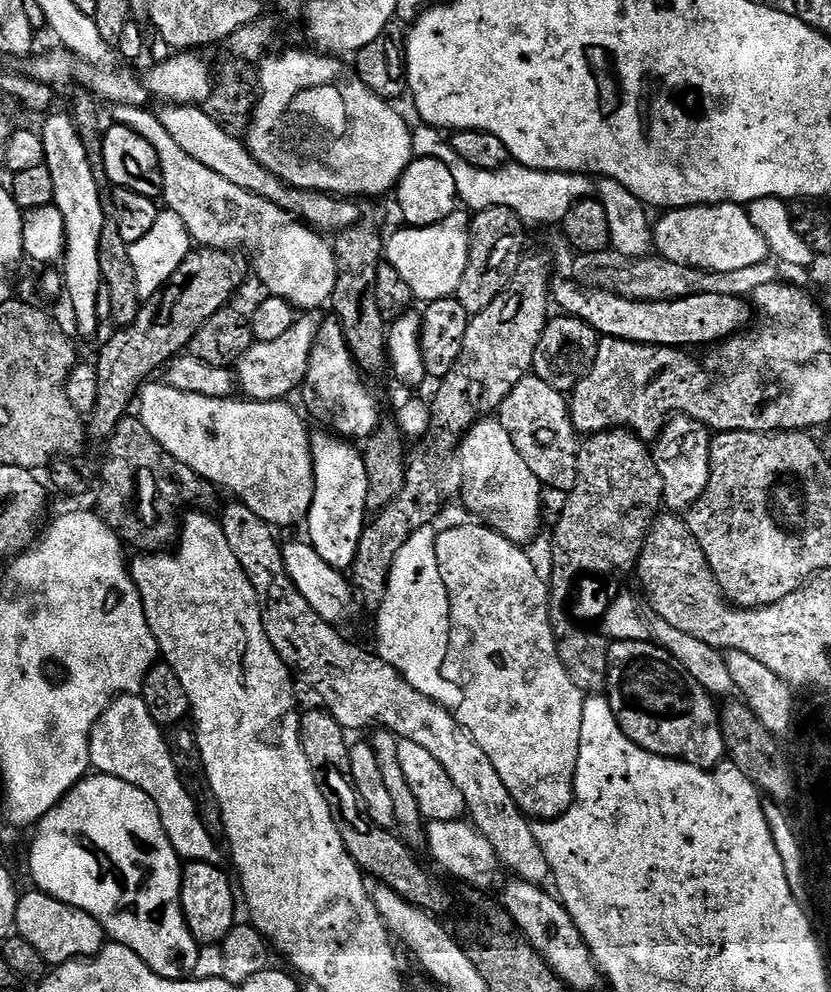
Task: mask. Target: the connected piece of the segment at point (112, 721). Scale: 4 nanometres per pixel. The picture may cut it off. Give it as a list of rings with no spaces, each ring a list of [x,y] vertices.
[[[121,694],[108,705],[108,709],[96,720],[92,733],[88,735],[92,768],[99,775],[113,776],[122,782],[130,782],[142,790],[154,802],[166,830],[166,838],[174,846],[181,861],[206,862],[219,865],[220,852],[212,841],[213,833],[204,818],[201,809],[192,801],[186,785],[180,781],[180,772],[176,769],[176,760],[164,741],[165,734],[156,724],[140,694]]]

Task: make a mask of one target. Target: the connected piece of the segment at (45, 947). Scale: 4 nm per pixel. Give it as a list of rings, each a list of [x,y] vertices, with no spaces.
[[[31,890],[16,902],[14,928],[22,939],[30,942],[38,954],[42,954],[45,965],[59,966],[81,958],[91,958],[106,943],[104,927],[90,914],[54,898],[39,890]]]

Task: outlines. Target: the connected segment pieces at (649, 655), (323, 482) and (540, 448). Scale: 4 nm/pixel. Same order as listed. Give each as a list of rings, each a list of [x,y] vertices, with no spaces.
[[[648,640],[611,641],[606,695],[622,734],[642,750],[709,770],[725,759],[717,703],[697,680],[674,666],[668,651],[659,644]]]
[[[325,429],[316,431],[310,434],[315,488],[306,521],[306,538],[324,562],[346,572],[357,556],[358,542],[368,520],[366,497],[369,478],[363,451],[357,445]]]
[[[534,374],[524,376],[500,404],[497,419],[510,434],[518,454],[543,487],[567,494],[577,484],[577,466],[582,442],[573,426],[567,397]]]

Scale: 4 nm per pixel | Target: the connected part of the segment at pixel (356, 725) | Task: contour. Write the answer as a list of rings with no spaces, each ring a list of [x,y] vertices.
[[[231,503],[225,506],[224,516],[219,517],[220,529],[226,534],[226,542],[230,542],[230,550],[234,550],[234,558],[238,558],[242,570],[250,578],[250,586],[254,586],[256,597],[260,599],[260,613],[266,638],[270,638],[270,646],[274,646],[283,664],[296,675],[297,681],[299,683],[301,681],[310,689],[308,696],[316,703],[313,705],[320,705],[323,711],[329,712],[349,733],[356,732],[359,728],[384,729],[392,732],[400,740],[418,742],[422,750],[434,754],[434,758],[442,762],[442,770],[450,774],[450,782],[454,782],[454,786],[462,790],[464,806],[471,823],[475,824],[476,829],[488,839],[490,846],[494,846],[494,854],[498,854],[501,865],[507,871],[509,868],[513,877],[531,884],[547,885],[552,871],[546,862],[546,856],[542,854],[542,846],[538,846],[535,827],[514,802],[514,798],[510,798],[510,790],[502,786],[502,778],[498,778],[498,770],[494,770],[490,758],[482,754],[482,746],[478,746],[478,742],[474,742],[474,738],[464,731],[464,727],[457,722],[455,715],[449,709],[447,712],[442,705],[435,704],[432,701],[435,699],[431,695],[416,692],[404,680],[404,675],[394,670],[394,666],[390,666],[373,651],[369,649],[366,651],[346,640],[335,625],[322,619],[314,610],[314,606],[310,606],[310,602],[306,602],[306,598],[298,594],[294,582],[284,568],[282,544],[281,541],[276,541],[277,533],[272,525],[258,518],[258,514],[254,514],[254,510],[250,510],[245,504]]]

